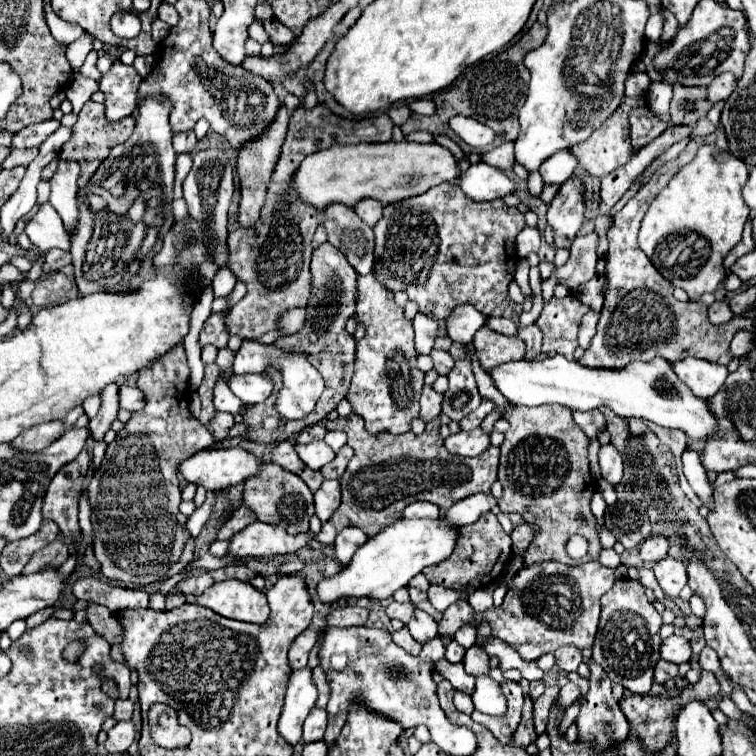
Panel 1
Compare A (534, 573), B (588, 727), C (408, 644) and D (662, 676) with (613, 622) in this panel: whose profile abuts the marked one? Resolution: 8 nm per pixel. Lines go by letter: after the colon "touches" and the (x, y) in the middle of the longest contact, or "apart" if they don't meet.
A: touches (600, 612)
B: touches (602, 669)
C: apart
D: touches (654, 668)

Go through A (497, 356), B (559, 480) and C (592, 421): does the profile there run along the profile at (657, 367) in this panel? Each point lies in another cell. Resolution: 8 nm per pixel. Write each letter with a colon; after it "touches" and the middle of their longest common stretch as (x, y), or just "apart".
A: touches (505, 363)
B: touches (542, 405)
C: touches (587, 410)

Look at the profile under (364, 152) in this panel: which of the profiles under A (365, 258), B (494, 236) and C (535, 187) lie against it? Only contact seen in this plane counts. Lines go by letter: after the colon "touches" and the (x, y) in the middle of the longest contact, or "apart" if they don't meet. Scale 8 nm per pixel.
A: touches (337, 202)
B: touches (419, 194)
C: apart

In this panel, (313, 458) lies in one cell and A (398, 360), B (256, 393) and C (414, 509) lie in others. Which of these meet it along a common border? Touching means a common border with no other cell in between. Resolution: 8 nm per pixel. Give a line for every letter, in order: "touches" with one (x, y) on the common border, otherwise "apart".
A: apart
B: apart
C: apart

